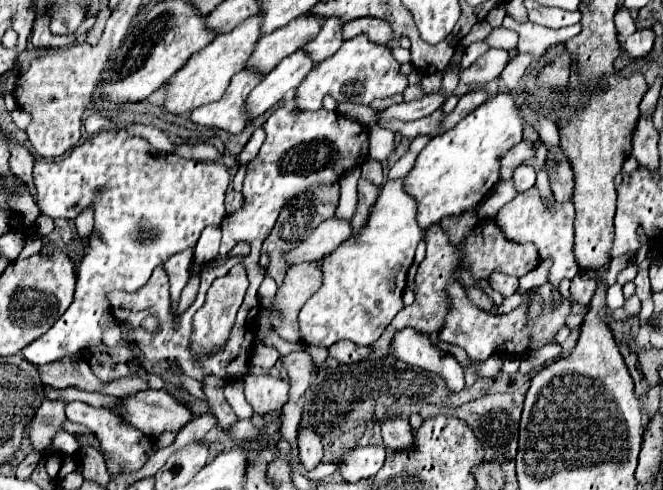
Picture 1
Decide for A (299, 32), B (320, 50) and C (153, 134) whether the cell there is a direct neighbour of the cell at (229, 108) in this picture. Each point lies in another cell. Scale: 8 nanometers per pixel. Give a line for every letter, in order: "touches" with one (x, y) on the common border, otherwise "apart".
A: touches (256, 69)
B: apart
C: apart

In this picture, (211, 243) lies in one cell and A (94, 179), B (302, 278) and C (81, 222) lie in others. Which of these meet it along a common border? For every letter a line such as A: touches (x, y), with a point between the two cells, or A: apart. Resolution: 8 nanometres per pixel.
A: touches (202, 231)
B: apart
C: apart

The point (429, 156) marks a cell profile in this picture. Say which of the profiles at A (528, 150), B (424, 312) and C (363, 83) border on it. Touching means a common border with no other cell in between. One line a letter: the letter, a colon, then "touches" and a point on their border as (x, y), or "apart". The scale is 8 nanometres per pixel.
A: touches (504, 156)
B: touches (432, 224)
C: apart

